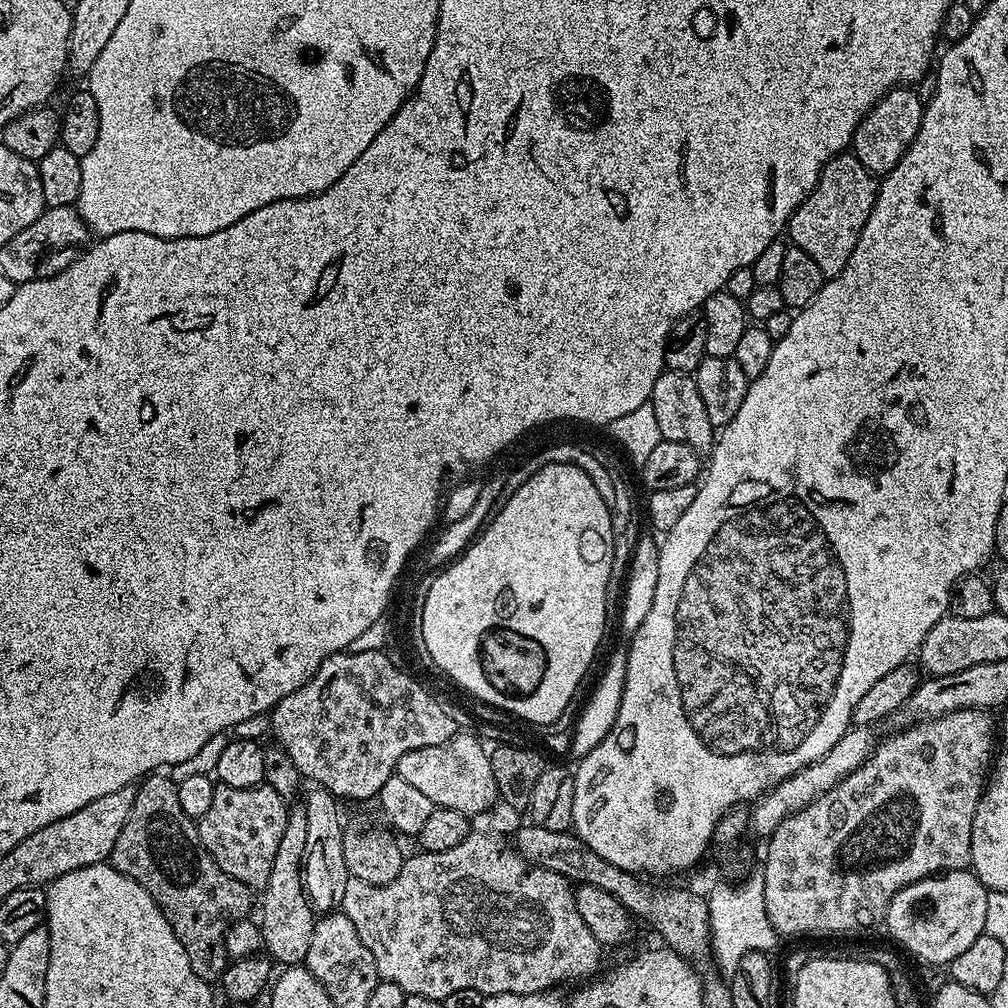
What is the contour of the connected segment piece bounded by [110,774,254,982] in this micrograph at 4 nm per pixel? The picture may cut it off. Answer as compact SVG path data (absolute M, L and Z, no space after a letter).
M149 774L139 781L130 814L122 826L122 834L118 834L118 842L114 842L110 863L122 874L134 878L134 882L138 882L138 886L142 886L150 894L150 898L154 898L166 922L170 922L178 942L182 942L186 958L190 958L190 966L194 966L194 974L198 974L198 978L203 980L216 982L230 963L224 945L226 930L234 922L249 919L251 912L248 911L251 908L253 911L254 908L254 892L238 882L238 878L230 878L230 874L226 874L226 870L222 870L202 846L197 821L182 814L182 806L178 806L176 785L177 781L164 774Z

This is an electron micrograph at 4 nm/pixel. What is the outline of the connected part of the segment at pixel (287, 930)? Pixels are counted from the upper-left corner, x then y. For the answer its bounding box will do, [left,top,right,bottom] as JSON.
[258,806,317,966]

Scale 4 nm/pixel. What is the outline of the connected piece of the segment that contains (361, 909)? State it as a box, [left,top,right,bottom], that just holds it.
[340,830,602,1002]

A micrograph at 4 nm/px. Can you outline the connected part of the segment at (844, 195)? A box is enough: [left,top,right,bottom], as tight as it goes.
[786,156,877,278]

